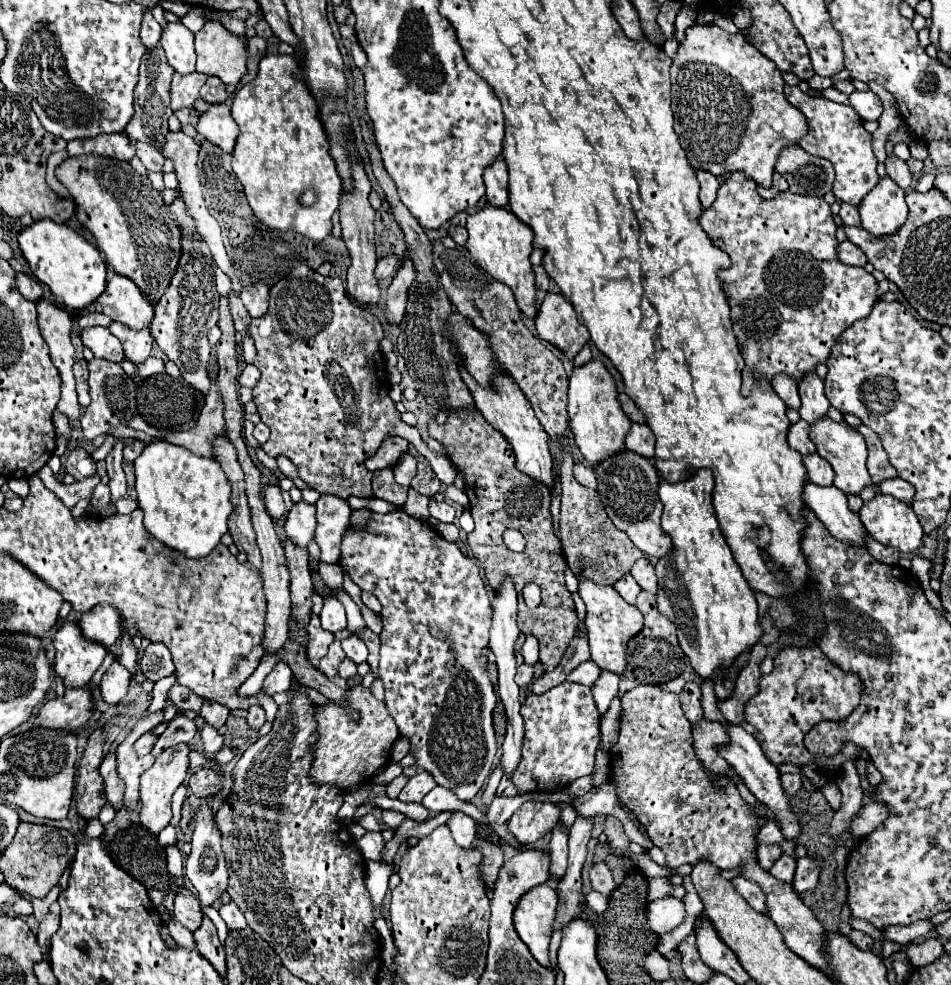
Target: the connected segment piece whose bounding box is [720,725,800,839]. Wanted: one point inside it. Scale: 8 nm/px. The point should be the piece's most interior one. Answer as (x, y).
(744, 754)

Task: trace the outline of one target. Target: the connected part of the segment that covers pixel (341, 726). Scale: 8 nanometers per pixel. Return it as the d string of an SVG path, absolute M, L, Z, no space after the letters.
M362 685L348 689L348 699L352 699L352 709L360 713L360 723L352 721L346 707L338 707L332 701L328 705L316 707L316 721L318 721L318 733L320 739L316 743L314 753L314 765L310 771L310 777L316 783L332 783L338 789L348 789L352 785L367 783L374 772L390 759L390 747L400 737L398 727L390 713L386 711L386 705L378 701L370 689L364 689Z

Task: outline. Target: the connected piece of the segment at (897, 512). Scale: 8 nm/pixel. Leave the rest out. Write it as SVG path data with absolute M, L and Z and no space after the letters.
M876 493L858 511L866 531L882 545L894 547L900 553L914 553L922 543L922 525L910 505Z

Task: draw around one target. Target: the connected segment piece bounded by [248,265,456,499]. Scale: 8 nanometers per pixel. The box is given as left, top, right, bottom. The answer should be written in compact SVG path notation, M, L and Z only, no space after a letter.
M298 265L290 275L278 281L270 289L270 307L264 317L252 319L248 333L256 343L254 365L260 369L262 377L254 385L252 395L258 407L260 419L270 427L270 439L262 445L266 455L288 457L298 467L298 477L318 493L332 493L342 499L348 497L372 497L372 473L364 467L366 457L372 457L380 443L386 437L398 435L410 441L416 451L428 459L436 477L454 485L456 469L448 457L432 451L420 437L418 429L406 425L400 419L400 413L394 401L388 395L390 383L386 379L386 361L380 353L382 325L378 329L376 317L356 305L344 289L344 283L338 277L322 277L306 265Z

